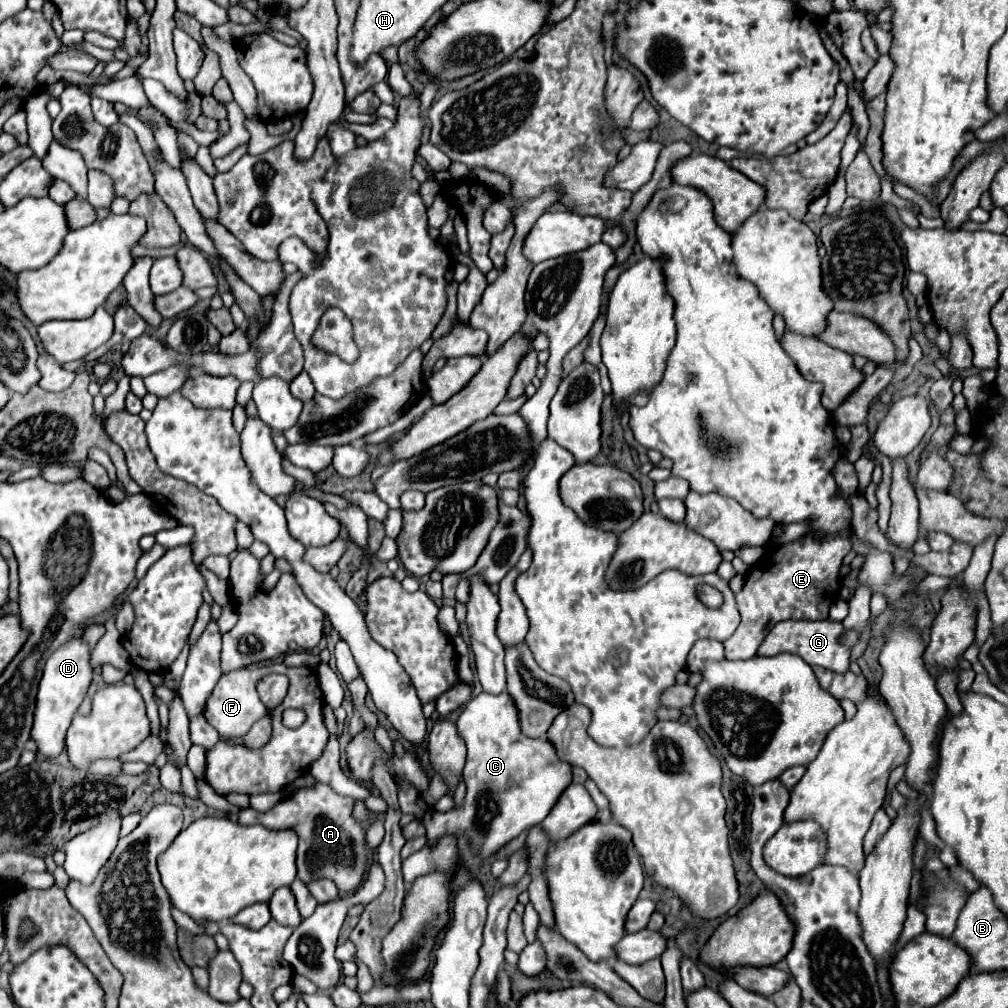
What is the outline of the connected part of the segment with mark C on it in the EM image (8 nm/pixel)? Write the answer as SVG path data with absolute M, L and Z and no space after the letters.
M506 691L500 695L480 693L478 697L470 699L462 715L458 717L456 725L458 725L458 735L464 739L466 749L468 749L466 767L464 767L464 783L468 789L466 811L452 809L448 813L442 813L440 817L410 817L410 821L420 819L424 823L428 843L436 841L444 833L456 835L464 863L470 869L478 869L486 857L490 857L500 847L504 847L508 841L518 837L524 829L538 825L550 813L550 809L554 807L562 791L572 783L572 765L558 759L556 747L548 739L544 737L530 739L522 733L518 709Z

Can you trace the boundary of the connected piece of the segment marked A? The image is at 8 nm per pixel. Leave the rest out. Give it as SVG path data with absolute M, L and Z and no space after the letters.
M316 781L310 787L302 787L290 797L280 799L270 811L260 813L254 809L242 809L238 813L240 825L264 823L268 829L294 829L300 837L298 845L298 877L308 885L314 879L330 879L336 883L342 895L352 895L364 881L364 875L370 867L366 831L374 821L384 821L386 813L368 811L368 819L360 821L352 815L354 807L352 797L338 795L328 783Z

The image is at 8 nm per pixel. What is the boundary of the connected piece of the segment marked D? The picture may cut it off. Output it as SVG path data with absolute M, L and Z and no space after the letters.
M72 637L72 641L66 641L48 657L44 675L38 685L36 713L34 713L34 727L32 727L32 739L38 743L38 755L56 757L62 751L68 725L74 713L78 711L78 707L82 705L90 683L92 683L90 647L82 637Z

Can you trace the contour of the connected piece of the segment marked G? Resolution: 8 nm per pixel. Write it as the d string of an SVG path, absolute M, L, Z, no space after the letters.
M790 619L790 621L776 623L772 627L772 631L766 635L766 639L762 641L756 655L772 657L772 655L788 651L788 653L802 657L808 665L820 665L820 667L830 669L834 673L846 673L848 665L850 665L852 649L840 641L844 637L844 633L846 633L846 629L840 621L830 621L830 619L824 619L824 621L808 621L808 619L794 621L794 619Z

